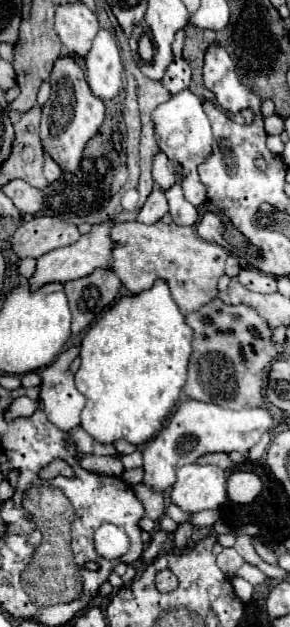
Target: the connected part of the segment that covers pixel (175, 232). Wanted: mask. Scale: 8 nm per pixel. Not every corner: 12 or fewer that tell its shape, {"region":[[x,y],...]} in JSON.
{"region":[[119,222],[131,294],[169,282],[183,314],[217,298],[229,252],[195,226]]}

